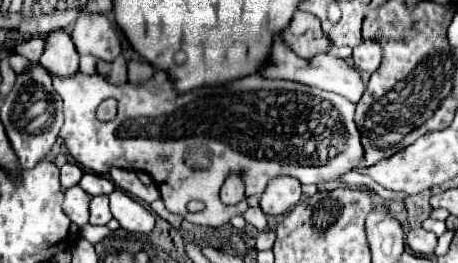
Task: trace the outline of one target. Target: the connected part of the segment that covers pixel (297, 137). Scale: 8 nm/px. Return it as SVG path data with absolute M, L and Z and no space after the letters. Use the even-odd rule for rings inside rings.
M157 71L145 83L123 83L111 85L101 75L75 73L71 79L55 79L53 87L65 103L65 123L59 131L73 159L95 173L107 173L111 167L145 171L153 177L161 199L171 213L183 215L187 221L207 227L221 227L229 223L233 215L241 215L247 209L247 201L227 207L219 199L219 189L229 173L243 173L245 197L261 195L267 183L279 175L291 175L303 185L323 183L349 173L363 161L363 147L359 139L357 125L353 121L355 105L335 93L307 87L301 83L263 79L261 75L247 75L229 83L207 85L187 93L175 89L173 79L167 71ZM103 99L117 99L117 117L109 123L101 123L95 111ZM189 201L203 201L205 209L199 213L189 213Z

